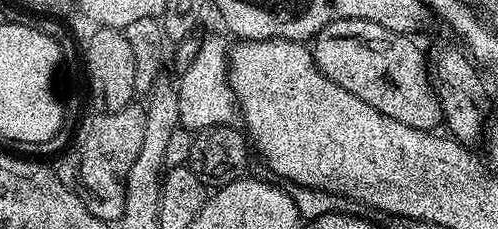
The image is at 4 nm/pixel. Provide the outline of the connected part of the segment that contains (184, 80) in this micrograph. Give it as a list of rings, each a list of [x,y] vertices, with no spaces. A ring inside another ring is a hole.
[[[204,37],[197,56],[182,71],[183,76],[177,82],[176,94],[179,102],[179,123],[186,130],[196,132],[213,125],[236,123],[238,104],[229,81],[229,68],[226,63],[228,51],[227,42],[221,37]]]

